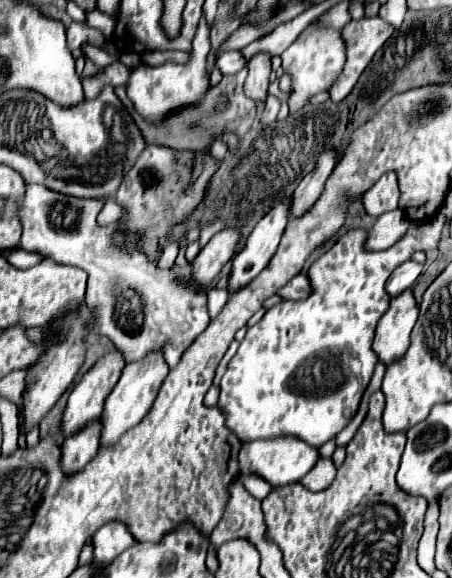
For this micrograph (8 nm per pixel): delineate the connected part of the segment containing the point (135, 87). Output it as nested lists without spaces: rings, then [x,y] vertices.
[[[202,16],[200,28],[194,36],[192,42],[192,58],[186,64],[174,64],[166,62],[160,66],[136,66],[132,70],[132,76],[126,84],[128,98],[134,102],[136,110],[154,122],[160,122],[164,116],[168,116],[172,110],[186,106],[186,104],[196,104],[200,96],[208,88],[208,74],[206,74],[206,54],[210,50],[210,28],[206,26],[206,20]]]

